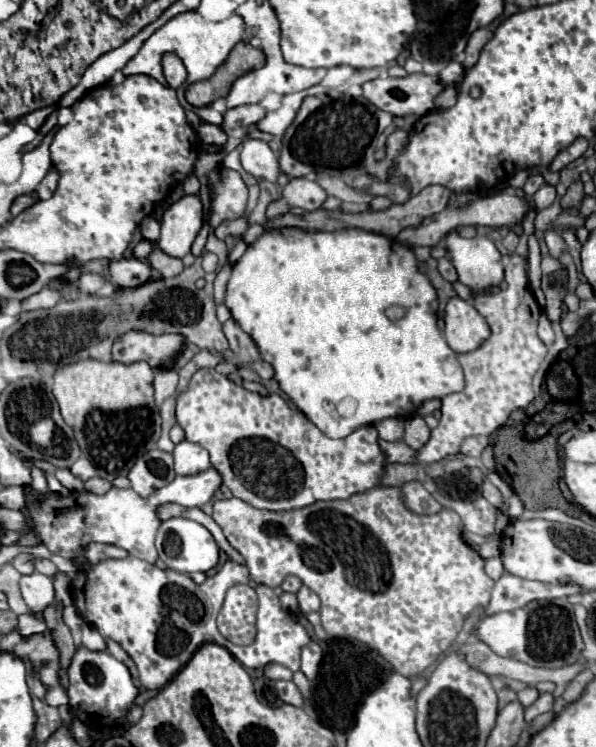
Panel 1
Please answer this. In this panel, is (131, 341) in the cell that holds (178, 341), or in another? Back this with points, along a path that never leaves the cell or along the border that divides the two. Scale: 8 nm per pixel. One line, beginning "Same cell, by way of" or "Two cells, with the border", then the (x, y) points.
Same cell, by way of (150, 349), (132, 340)

